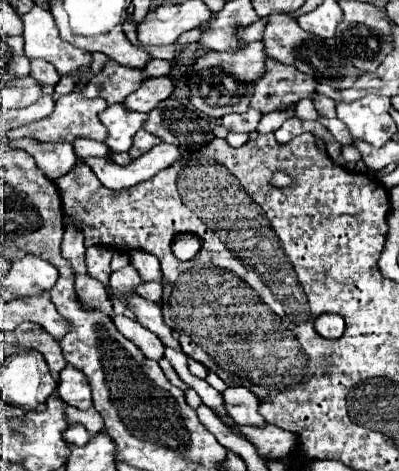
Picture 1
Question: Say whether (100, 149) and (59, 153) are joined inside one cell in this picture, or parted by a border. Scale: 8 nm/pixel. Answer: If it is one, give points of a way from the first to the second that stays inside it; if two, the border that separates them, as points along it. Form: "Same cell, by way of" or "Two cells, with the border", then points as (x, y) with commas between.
Two cells, with the border (72, 143), (75, 153), (77, 154), (77, 157), (80, 160)

